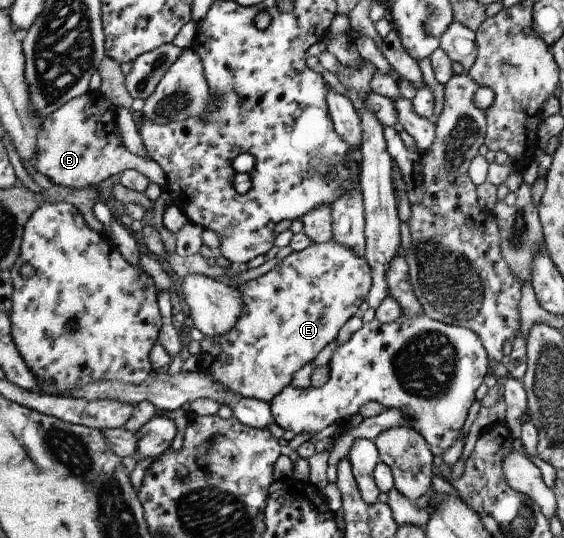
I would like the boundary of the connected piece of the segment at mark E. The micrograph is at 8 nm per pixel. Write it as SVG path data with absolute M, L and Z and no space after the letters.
M338 239L328 243L313 244L308 249L294 252L284 262L262 277L244 284L232 284L244 295L244 313L238 319L238 325L232 331L204 339L200 355L200 372L210 373L228 389L246 399L256 399L273 404L280 393L293 384L294 377L306 365L314 363L314 359L332 343L338 341L340 333L348 321L356 316L360 307L368 303L368 297L375 284L371 263L366 257L360 257L356 249L350 249Z

